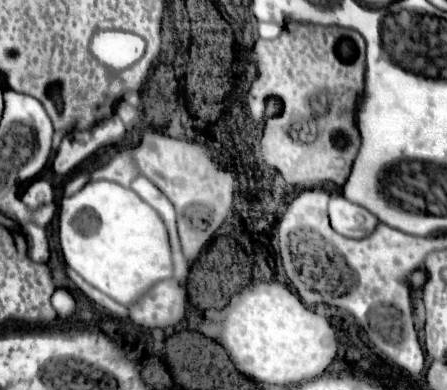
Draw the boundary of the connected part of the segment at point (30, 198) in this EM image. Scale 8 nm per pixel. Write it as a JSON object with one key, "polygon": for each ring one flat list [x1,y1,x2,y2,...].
{"polygon":[[38,178,34,180,28,190,22,194,22,202,34,212,44,204,52,204,54,202,54,184,48,178]]}

